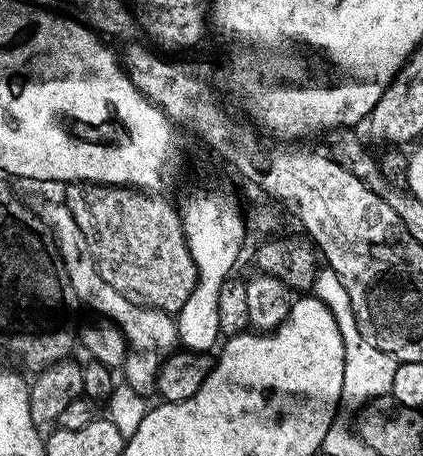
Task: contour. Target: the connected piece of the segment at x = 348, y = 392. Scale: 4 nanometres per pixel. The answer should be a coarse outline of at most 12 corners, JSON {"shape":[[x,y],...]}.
{"shape":[[317,272],[346,351],[341,402],[356,411],[389,396],[398,362],[354,328],[338,275]]}

